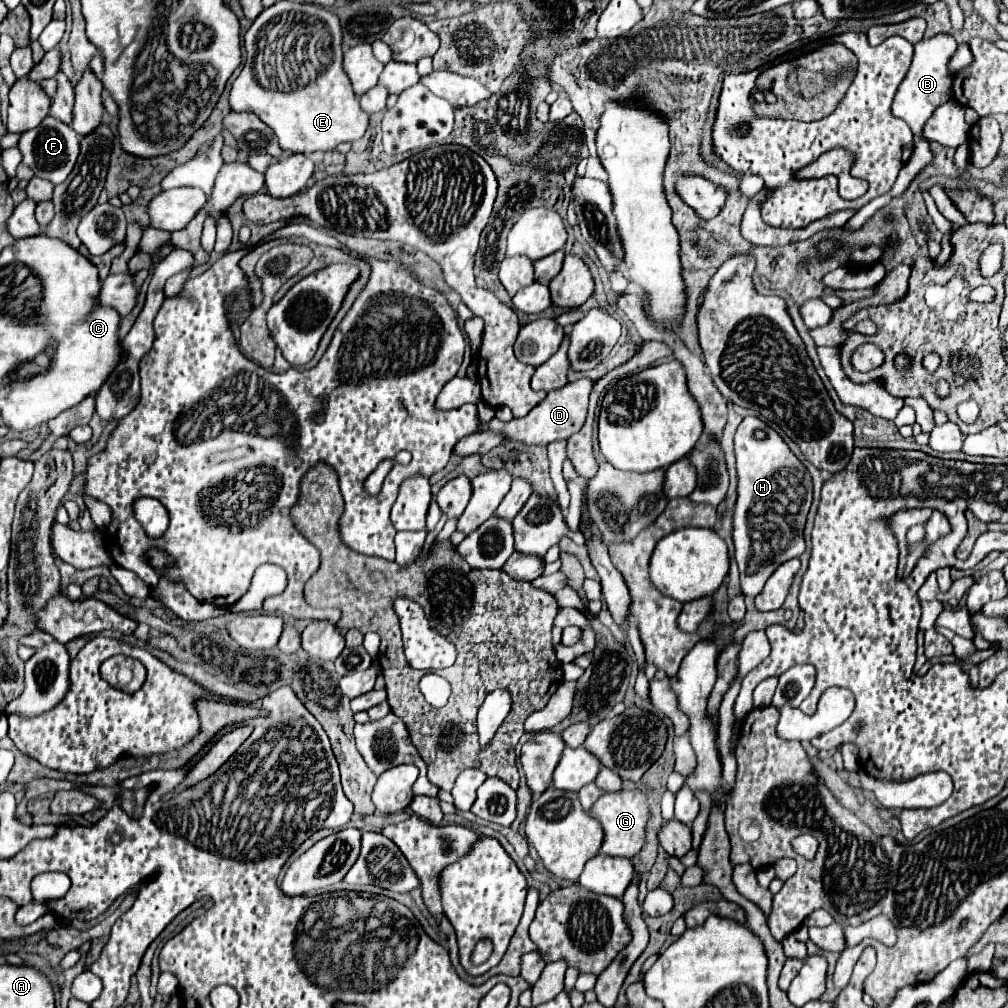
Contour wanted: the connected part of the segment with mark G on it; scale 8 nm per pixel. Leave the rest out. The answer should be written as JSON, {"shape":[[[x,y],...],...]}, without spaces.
{"shape":[[[621,789],[617,793],[605,793],[595,807],[589,811],[591,817],[599,819],[599,823],[603,825],[605,831],[605,839],[601,845],[603,855],[611,855],[611,857],[627,857],[633,859],[645,845],[645,835],[647,835],[647,823],[649,823],[649,803],[643,791],[639,789]]]}

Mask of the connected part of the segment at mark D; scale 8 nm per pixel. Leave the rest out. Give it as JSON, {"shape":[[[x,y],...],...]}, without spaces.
{"shape":[[[579,379],[579,381],[567,383],[561,389],[549,391],[547,397],[529,411],[529,415],[525,415],[521,419],[511,419],[509,423],[503,423],[495,417],[489,423],[489,429],[505,435],[507,441],[521,441],[527,445],[549,445],[553,441],[569,439],[573,433],[577,433],[583,427],[583,423],[587,419],[587,403],[589,403],[589,393],[591,393],[593,385],[595,385],[595,381],[591,381],[591,379]]]}

